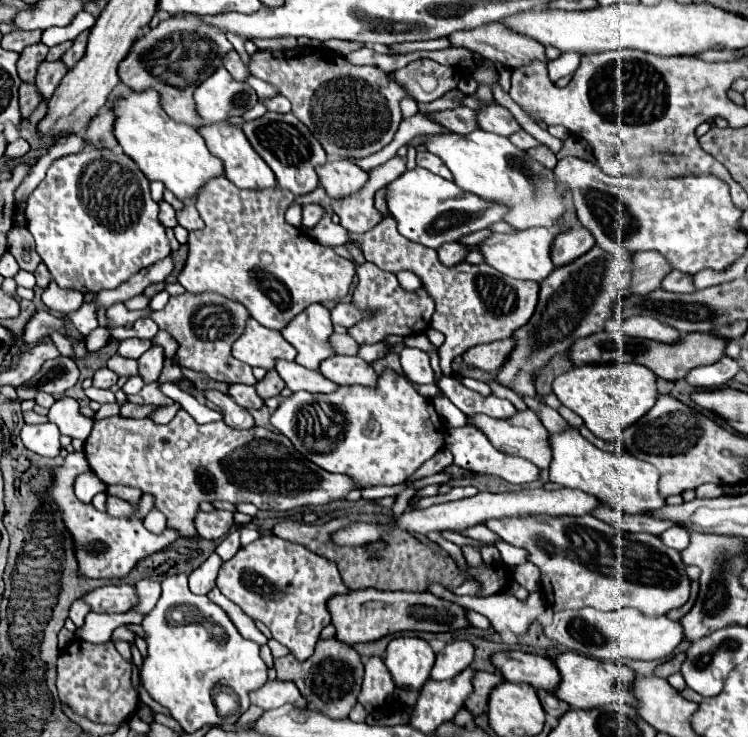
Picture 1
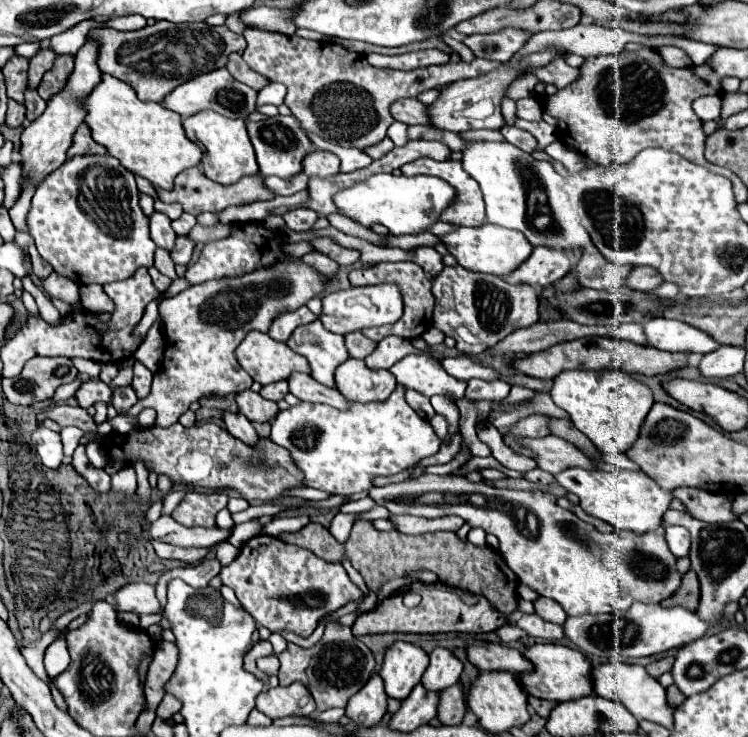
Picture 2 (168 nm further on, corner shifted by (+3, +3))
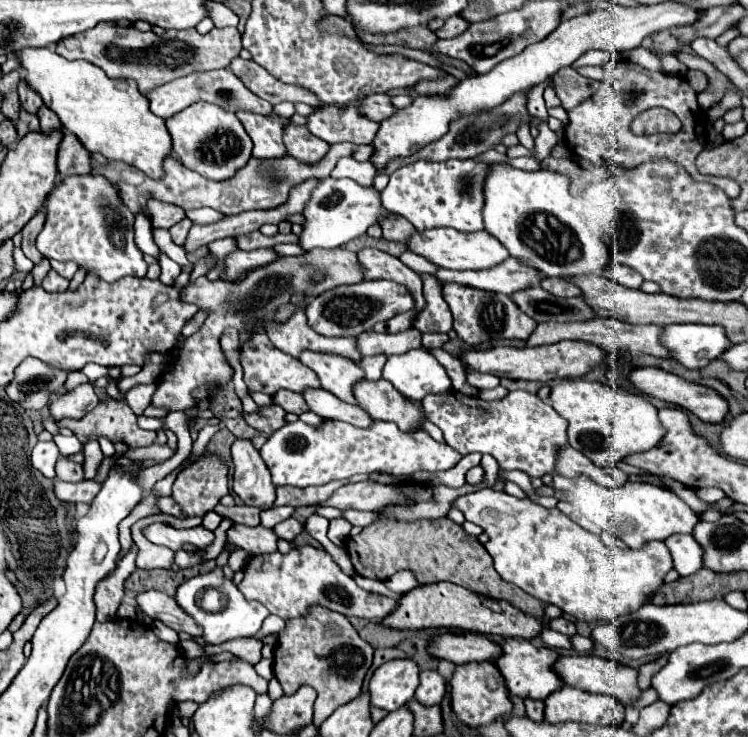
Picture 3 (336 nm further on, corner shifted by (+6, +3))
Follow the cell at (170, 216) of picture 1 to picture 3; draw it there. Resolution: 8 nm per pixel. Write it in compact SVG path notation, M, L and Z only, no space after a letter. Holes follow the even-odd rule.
M160 251L160 259L158 259L160 267L162 267L162 275L160 275L160 281L164 285L172 285L174 279L180 275L180 265L174 263L164 251Z

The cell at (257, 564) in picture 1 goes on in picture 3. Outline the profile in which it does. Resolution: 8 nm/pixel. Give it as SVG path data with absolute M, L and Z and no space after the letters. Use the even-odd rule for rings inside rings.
M294 547L286 555L282 555L280 551L266 555L250 555L242 571L244 579L238 585L242 595L248 601L260 601L270 613L282 617L284 621L294 617L306 617L316 605L338 611L346 617L354 615L368 621L380 621L396 607L394 599L360 589L352 577L342 573L342 569L324 549Z

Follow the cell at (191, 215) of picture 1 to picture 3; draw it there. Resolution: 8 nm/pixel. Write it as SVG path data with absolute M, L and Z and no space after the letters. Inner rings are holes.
M184 217L180 223L172 225L172 227L170 227L172 241L174 241L176 245L182 245L182 243L184 243L184 239L186 239L186 235L188 235L188 229L190 229L190 227L192 227L192 221L190 221L188 217Z

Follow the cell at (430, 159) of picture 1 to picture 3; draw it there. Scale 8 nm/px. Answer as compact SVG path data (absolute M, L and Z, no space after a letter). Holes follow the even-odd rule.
M472 159L410 163L390 175L390 183L382 191L382 203L384 207L388 207L388 211L406 217L416 227L416 231L426 231L434 227L454 227L466 233L480 231L484 227L480 215L480 207L484 205L480 191L484 167L484 163Z

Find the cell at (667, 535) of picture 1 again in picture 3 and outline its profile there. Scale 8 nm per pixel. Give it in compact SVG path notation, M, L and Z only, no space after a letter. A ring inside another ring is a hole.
M676 533L676 535L670 535L664 543L674 559L674 569L682 577L696 573L702 567L702 551L700 551L700 545L692 539L692 535Z

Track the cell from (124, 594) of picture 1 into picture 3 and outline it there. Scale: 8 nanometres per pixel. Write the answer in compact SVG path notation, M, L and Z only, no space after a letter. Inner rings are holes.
M144 591L136 597L136 605L144 615L162 621L164 625L172 627L178 633L184 631L192 637L200 635L200 629L196 627L196 623L192 623L192 617L184 615L184 611L180 611L180 607L176 607L176 601L166 593Z

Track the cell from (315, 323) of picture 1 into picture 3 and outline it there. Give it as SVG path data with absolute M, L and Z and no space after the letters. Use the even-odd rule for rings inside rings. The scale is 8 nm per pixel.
M308 349L302 351L298 359L318 375L322 389L330 391L332 395L336 395L346 403L356 403L352 395L352 385L364 379L364 371L352 359Z

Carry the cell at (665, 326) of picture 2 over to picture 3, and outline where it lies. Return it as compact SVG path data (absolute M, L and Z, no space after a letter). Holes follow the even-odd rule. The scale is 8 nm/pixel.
M666 325L660 343L688 369L700 369L722 355L730 343L718 325Z

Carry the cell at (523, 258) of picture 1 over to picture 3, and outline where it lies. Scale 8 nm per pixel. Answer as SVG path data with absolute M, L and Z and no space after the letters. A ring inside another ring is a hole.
M444 227L442 229L428 229L424 233L414 233L408 241L408 249L430 259L430 261L434 261L438 267L456 269L456 271L492 269L510 257L506 247L502 247L502 243L498 243L494 239L494 235L490 235L488 231L460 233L456 229L444 229Z

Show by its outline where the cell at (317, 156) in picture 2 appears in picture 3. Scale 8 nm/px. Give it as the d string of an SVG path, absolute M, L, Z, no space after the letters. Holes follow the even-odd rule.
M286 125L286 147L288 147L288 155L292 155L294 159L298 159L300 163L306 165L316 165L320 163L326 153L330 151L330 145L318 137L314 137L304 125Z

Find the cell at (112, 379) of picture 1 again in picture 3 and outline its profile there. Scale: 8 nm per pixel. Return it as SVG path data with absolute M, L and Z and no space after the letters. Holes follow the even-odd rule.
M82 383L78 387L74 387L72 391L64 393L58 401L50 403L50 413L52 417L58 421L62 417L72 417L72 419L80 419L84 417L88 411L92 411L98 405L98 395L94 393L92 383Z

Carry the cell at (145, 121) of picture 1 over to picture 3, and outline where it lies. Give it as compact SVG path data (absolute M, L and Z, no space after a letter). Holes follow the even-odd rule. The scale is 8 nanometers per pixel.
M24 49L18 51L22 59L22 77L42 95L42 101L56 111L64 129L74 133L90 153L102 153L106 159L122 161L146 173L152 179L164 177L164 161L172 155L172 137L166 129L166 121L150 111L150 103L136 89L134 81L110 79L100 67L88 61L68 61L50 49Z

